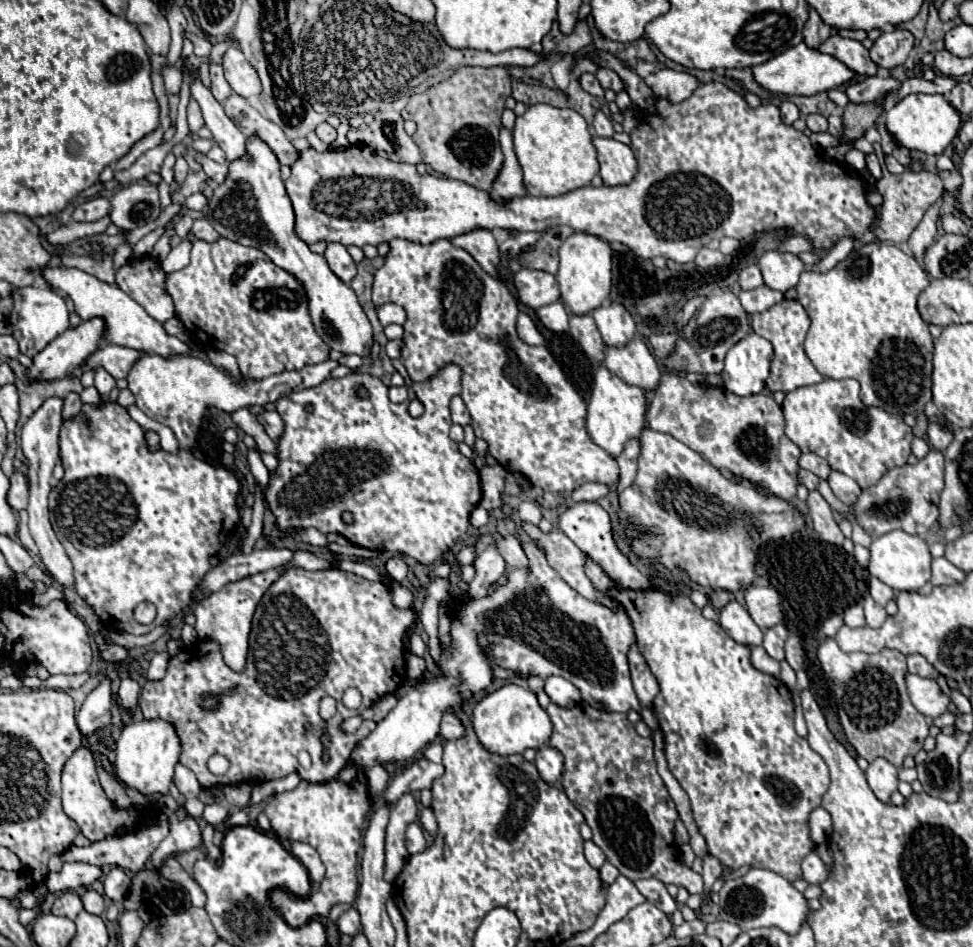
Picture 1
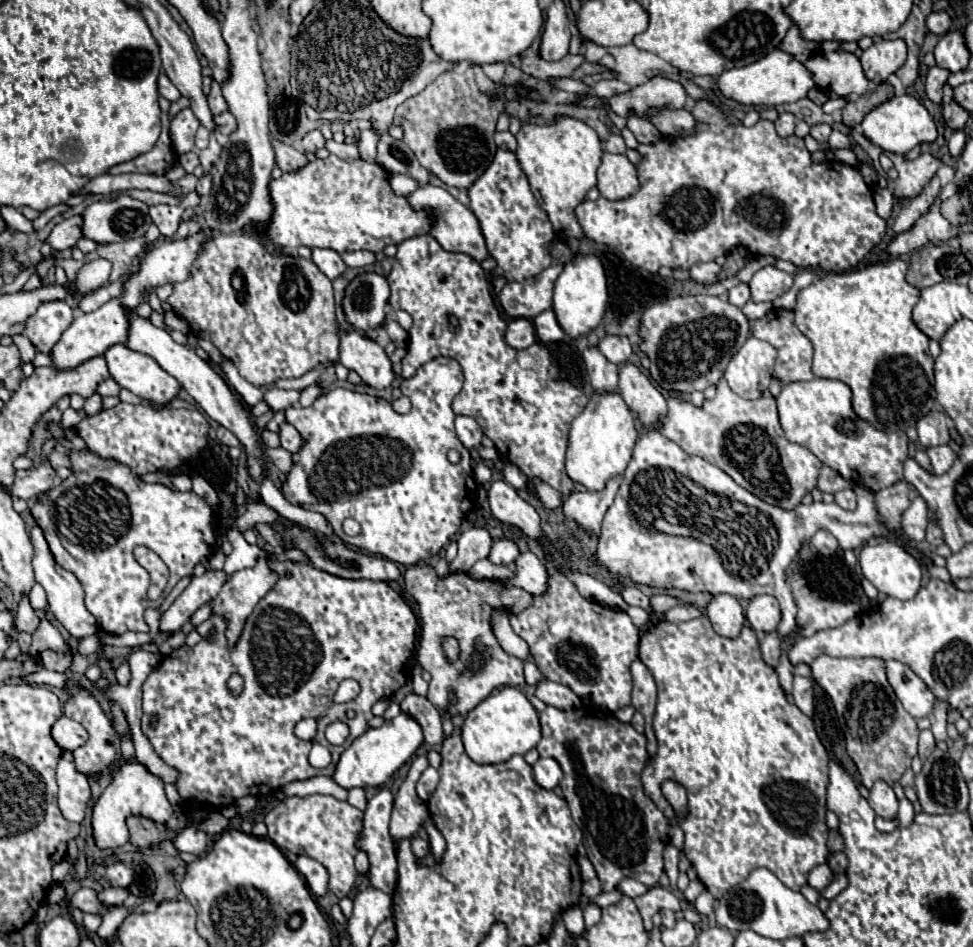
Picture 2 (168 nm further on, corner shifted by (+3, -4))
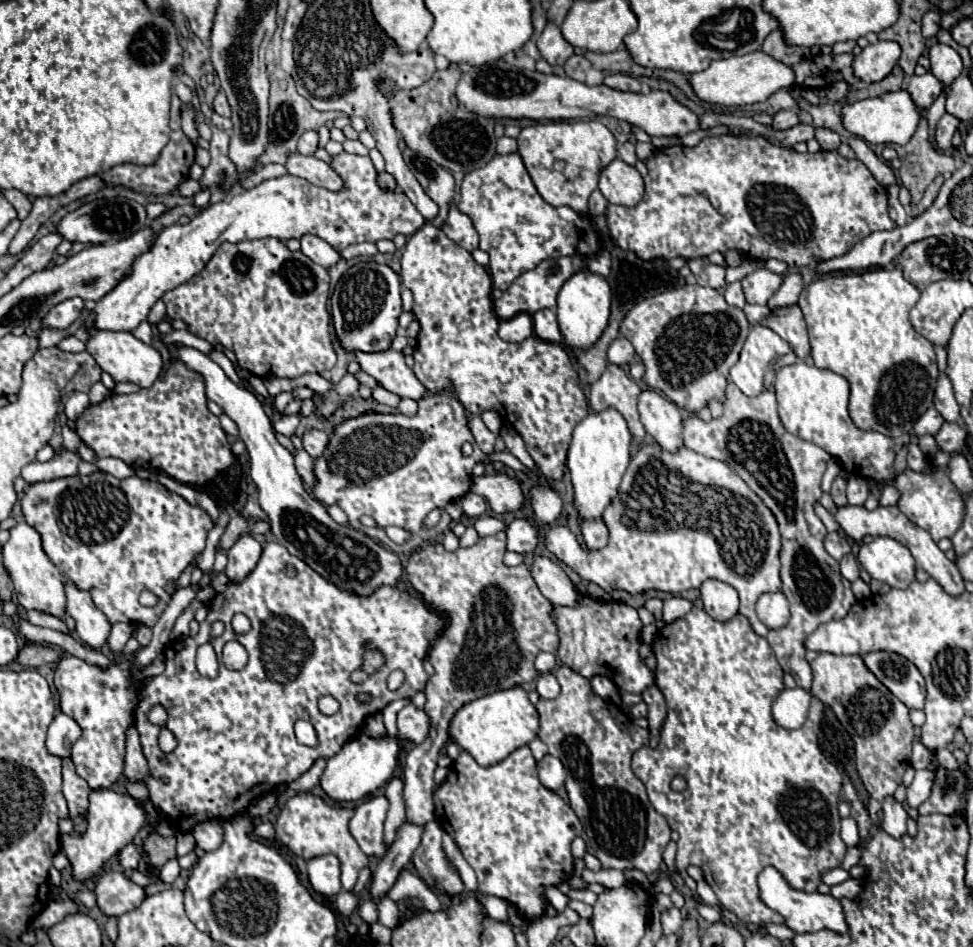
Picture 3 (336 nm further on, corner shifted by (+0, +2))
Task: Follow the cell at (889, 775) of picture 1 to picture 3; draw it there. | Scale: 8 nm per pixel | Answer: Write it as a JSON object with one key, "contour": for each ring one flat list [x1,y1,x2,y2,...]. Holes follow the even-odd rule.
{"contour":[[887,797,883,801,883,831,891,837,899,839,907,833,907,811,901,803,897,803,893,797]]}

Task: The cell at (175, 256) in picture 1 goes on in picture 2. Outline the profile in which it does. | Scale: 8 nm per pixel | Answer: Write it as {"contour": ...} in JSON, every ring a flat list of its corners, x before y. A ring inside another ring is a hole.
{"contour":[[168,283,168,285,160,285,160,287,154,289,154,293,158,295,158,299,160,299,160,303,162,303,162,309,164,309,164,311,172,311,172,307,170,307,170,303,168,303,168,297,172,295,172,285,170,285,170,283]]}

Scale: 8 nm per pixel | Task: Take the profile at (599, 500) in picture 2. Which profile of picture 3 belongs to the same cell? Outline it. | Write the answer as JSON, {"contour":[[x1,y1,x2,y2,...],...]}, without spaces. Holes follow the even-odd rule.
{"contour":[[581,521,581,531,583,531,583,539,585,539,585,545,589,549,603,549,609,541,609,533,607,533,607,527,605,523,601,521]]}

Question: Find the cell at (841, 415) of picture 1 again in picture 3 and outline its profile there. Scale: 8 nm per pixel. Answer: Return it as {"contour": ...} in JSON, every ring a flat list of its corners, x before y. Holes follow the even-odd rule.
{"contour":[[809,363,785,365,777,371,775,393,781,423,789,433,823,447,829,455,839,459,841,467,851,475,869,477,873,481,887,481,895,477,893,461,897,450,909,443,909,435,891,438,875,431,861,431,853,427,853,421,849,419,847,411,849,383,841,375,827,369,819,369]]}

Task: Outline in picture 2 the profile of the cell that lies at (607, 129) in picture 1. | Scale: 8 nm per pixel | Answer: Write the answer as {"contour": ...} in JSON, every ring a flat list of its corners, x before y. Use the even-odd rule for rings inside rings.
{"contour":[[610,133,610,137,606,139,606,151,610,151,610,153,624,153,626,151,626,145,624,145,624,139,620,137,620,135,614,135,614,133]]}

